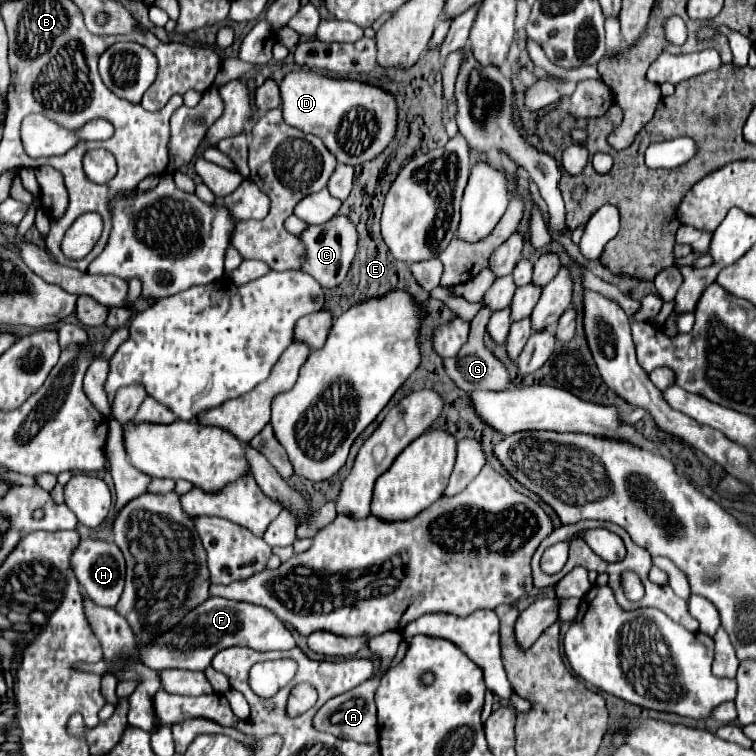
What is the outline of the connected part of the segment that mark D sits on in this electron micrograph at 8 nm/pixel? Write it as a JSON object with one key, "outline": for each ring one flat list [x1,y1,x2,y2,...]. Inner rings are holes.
{"outline":[[298,70,284,76,284,80,280,82,280,94,282,94,284,120,290,126,296,126,304,132,310,132,322,138,328,150,332,150,332,154,342,164,356,166,358,158,370,160,378,156,396,136,398,104,394,94,380,86,370,86,366,82,350,80,350,78,336,80,312,70],[372,114,376,114,376,122],[376,124,380,126,380,130],[370,142,372,146,368,146]]}

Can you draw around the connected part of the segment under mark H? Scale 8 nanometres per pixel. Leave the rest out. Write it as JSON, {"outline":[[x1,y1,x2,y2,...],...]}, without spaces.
{"outline":[[98,538,82,540,76,554,72,556,72,570,74,570,82,590,86,592,86,596,92,602,96,602,98,606,116,606,116,602,120,600,122,590,124,590,126,566,124,566,124,556,114,542,98,540]]}

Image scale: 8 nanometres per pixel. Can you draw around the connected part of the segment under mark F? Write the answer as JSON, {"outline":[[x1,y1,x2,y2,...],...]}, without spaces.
{"outline":[[208,598,208,602,200,604,200,608,192,610,188,618,182,618,176,630,160,636,160,642,152,646,152,650,140,650,146,666,154,670,166,668,182,668,182,670,206,670,212,658,230,646,248,646,258,652,268,650,292,650,296,646,292,632,276,618,276,614,264,606,236,602,226,598]]}

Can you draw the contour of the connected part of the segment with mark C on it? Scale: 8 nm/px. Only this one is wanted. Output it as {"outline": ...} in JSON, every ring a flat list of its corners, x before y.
{"outline":[[336,214,324,224,308,224,304,232,298,236,306,248,306,256,302,260,302,272,310,274,322,288,336,288,346,278,352,260,358,250,358,230,356,222,350,216]]}

